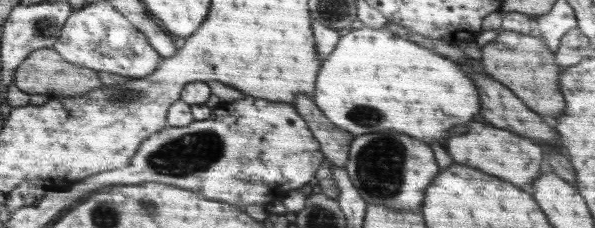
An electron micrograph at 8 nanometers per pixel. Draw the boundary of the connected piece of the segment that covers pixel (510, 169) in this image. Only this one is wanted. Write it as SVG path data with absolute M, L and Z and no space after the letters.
M471 123L469 133L451 137L447 143L447 151L455 163L465 163L469 167L477 167L479 171L489 171L489 175L509 179L511 183L517 183L517 187L531 185L542 173L539 165L543 161L543 149L539 145L529 141L528 137L517 135L516 132L509 133L505 129L495 129L481 123Z

